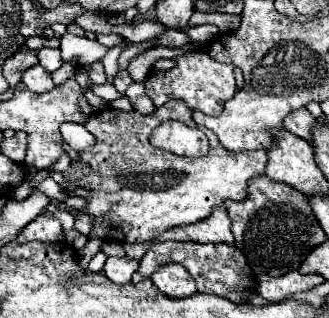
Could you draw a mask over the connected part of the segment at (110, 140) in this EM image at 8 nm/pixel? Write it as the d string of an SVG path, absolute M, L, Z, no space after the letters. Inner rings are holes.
M173 99L151 115L105 109L93 113L85 123L87 131L97 139L95 147L83 151L79 163L69 167L63 175L77 181L81 187L91 189L87 205L81 209L95 217L91 237L117 239L123 243L153 241L161 231L207 219L211 209L223 205L227 199L245 199L247 183L265 173L265 149L231 153L219 143L219 139L215 139L213 131L207 131L207 127L201 127L209 139L209 153L205 157L187 159L165 153L149 141L145 142L157 125L169 119L193 123L193 111L181 99Z

